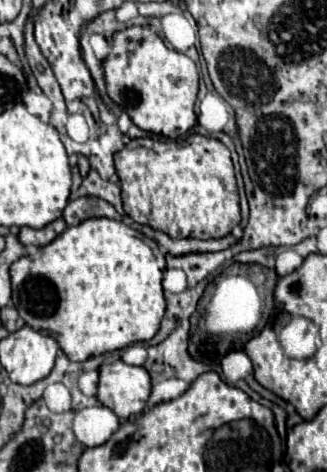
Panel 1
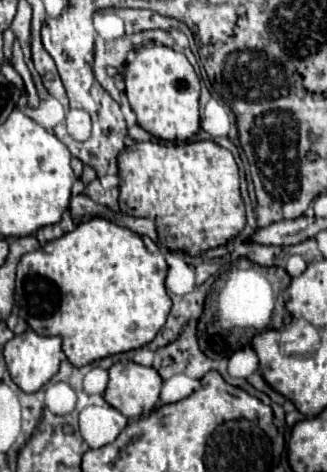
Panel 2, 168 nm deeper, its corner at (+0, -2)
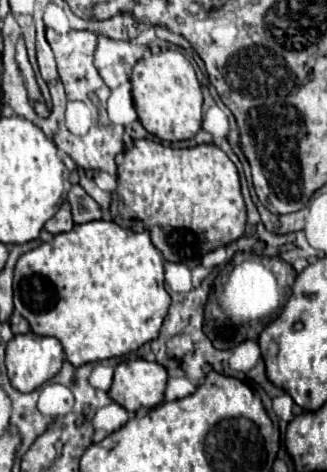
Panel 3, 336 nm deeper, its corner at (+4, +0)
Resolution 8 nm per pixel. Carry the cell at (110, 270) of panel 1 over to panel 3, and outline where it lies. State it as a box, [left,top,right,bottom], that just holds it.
[14,220,170,368]

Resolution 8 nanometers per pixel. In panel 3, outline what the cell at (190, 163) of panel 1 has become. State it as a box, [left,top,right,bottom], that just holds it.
[110,140,246,268]

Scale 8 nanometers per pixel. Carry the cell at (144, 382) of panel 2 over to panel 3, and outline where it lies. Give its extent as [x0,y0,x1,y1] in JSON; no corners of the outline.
[108,358,166,412]

